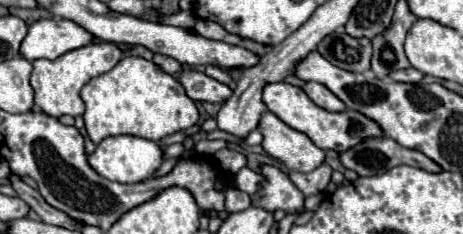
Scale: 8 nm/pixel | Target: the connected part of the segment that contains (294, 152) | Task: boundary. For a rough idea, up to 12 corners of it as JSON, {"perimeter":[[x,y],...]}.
{"perimeter":[[265,112],[257,126],[267,154],[289,170],[325,160],[305,134]]}

